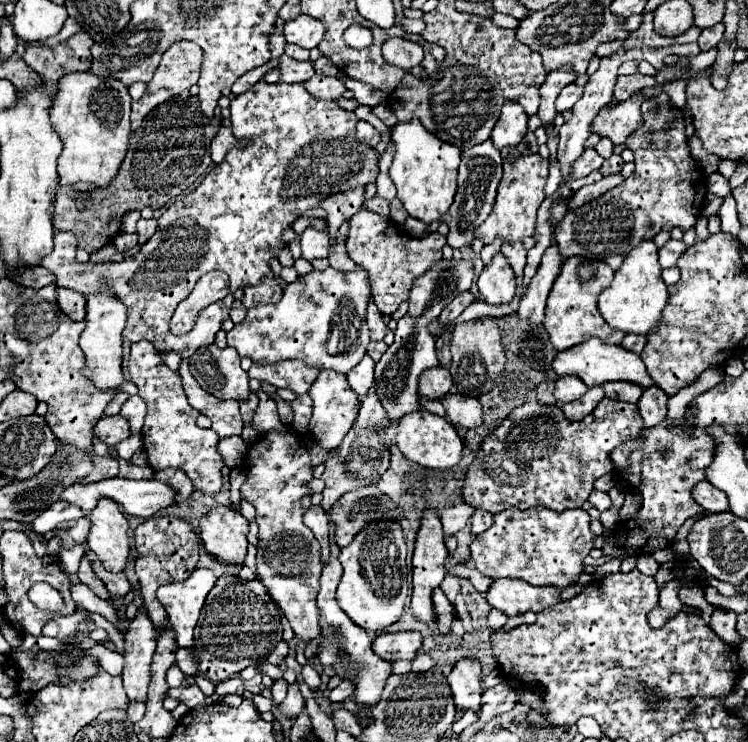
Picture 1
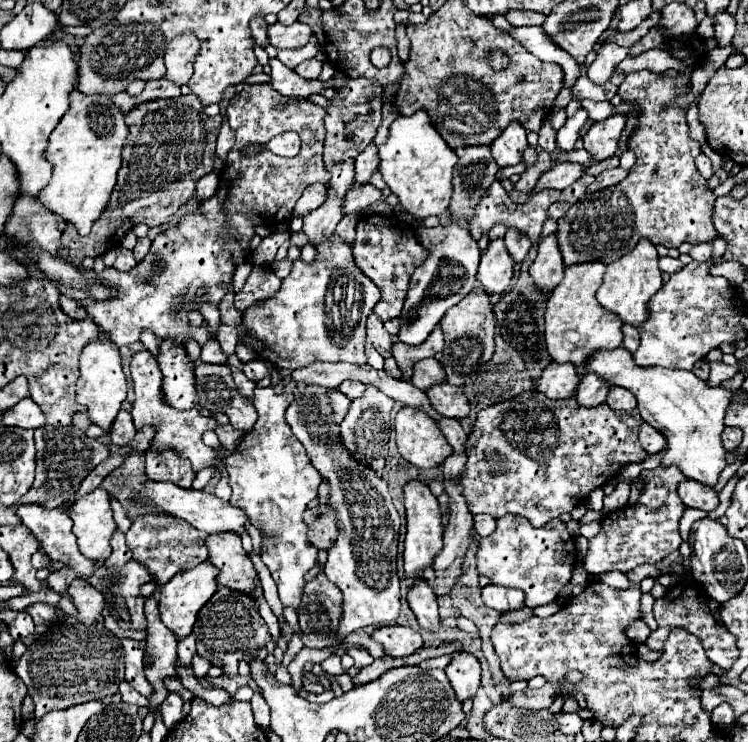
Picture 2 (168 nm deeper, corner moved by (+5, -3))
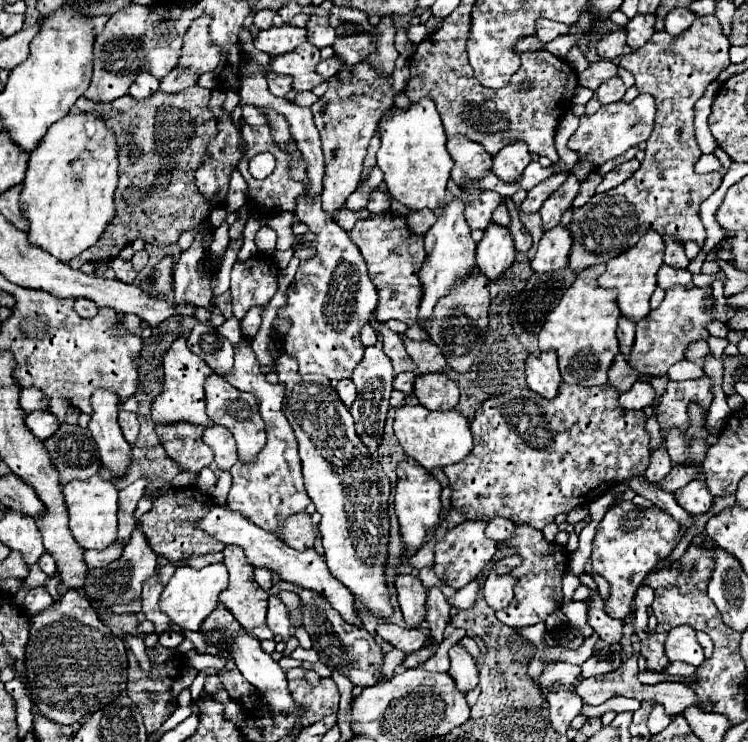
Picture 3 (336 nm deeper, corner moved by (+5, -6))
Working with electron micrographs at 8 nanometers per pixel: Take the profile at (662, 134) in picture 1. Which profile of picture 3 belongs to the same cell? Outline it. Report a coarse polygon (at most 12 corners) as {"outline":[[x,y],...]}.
{"outline":[[716,15],[620,59],[656,99],[640,169],[574,209],[580,273],[648,229],[704,245],[694,103],[730,65]]}

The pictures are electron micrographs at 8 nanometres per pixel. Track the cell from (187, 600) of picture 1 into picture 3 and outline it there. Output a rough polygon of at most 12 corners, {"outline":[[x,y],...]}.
{"outline":[[224,563],[176,569],[160,609],[200,631],[228,587]]}

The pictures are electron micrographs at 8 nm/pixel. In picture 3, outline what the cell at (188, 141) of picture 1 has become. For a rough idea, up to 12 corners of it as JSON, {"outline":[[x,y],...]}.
{"outline":[[210,89],[112,101],[116,215],[68,263],[172,245],[210,215]]}

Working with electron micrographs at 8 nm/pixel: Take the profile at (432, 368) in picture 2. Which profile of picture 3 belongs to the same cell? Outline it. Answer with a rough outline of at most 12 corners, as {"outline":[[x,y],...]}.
{"outline":[[404,337],[420,373],[442,373],[446,359],[430,339]]}

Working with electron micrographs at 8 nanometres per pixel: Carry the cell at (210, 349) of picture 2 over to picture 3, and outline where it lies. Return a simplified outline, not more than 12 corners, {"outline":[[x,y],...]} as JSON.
{"outline":[[196,323],[188,347],[214,373],[230,373],[232,343],[212,325]]}

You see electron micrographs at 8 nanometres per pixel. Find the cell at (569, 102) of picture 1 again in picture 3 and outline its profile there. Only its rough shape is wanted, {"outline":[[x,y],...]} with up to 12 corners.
{"outline":[[616,77],[602,83],[594,93],[602,103],[624,97],[626,87]]}

